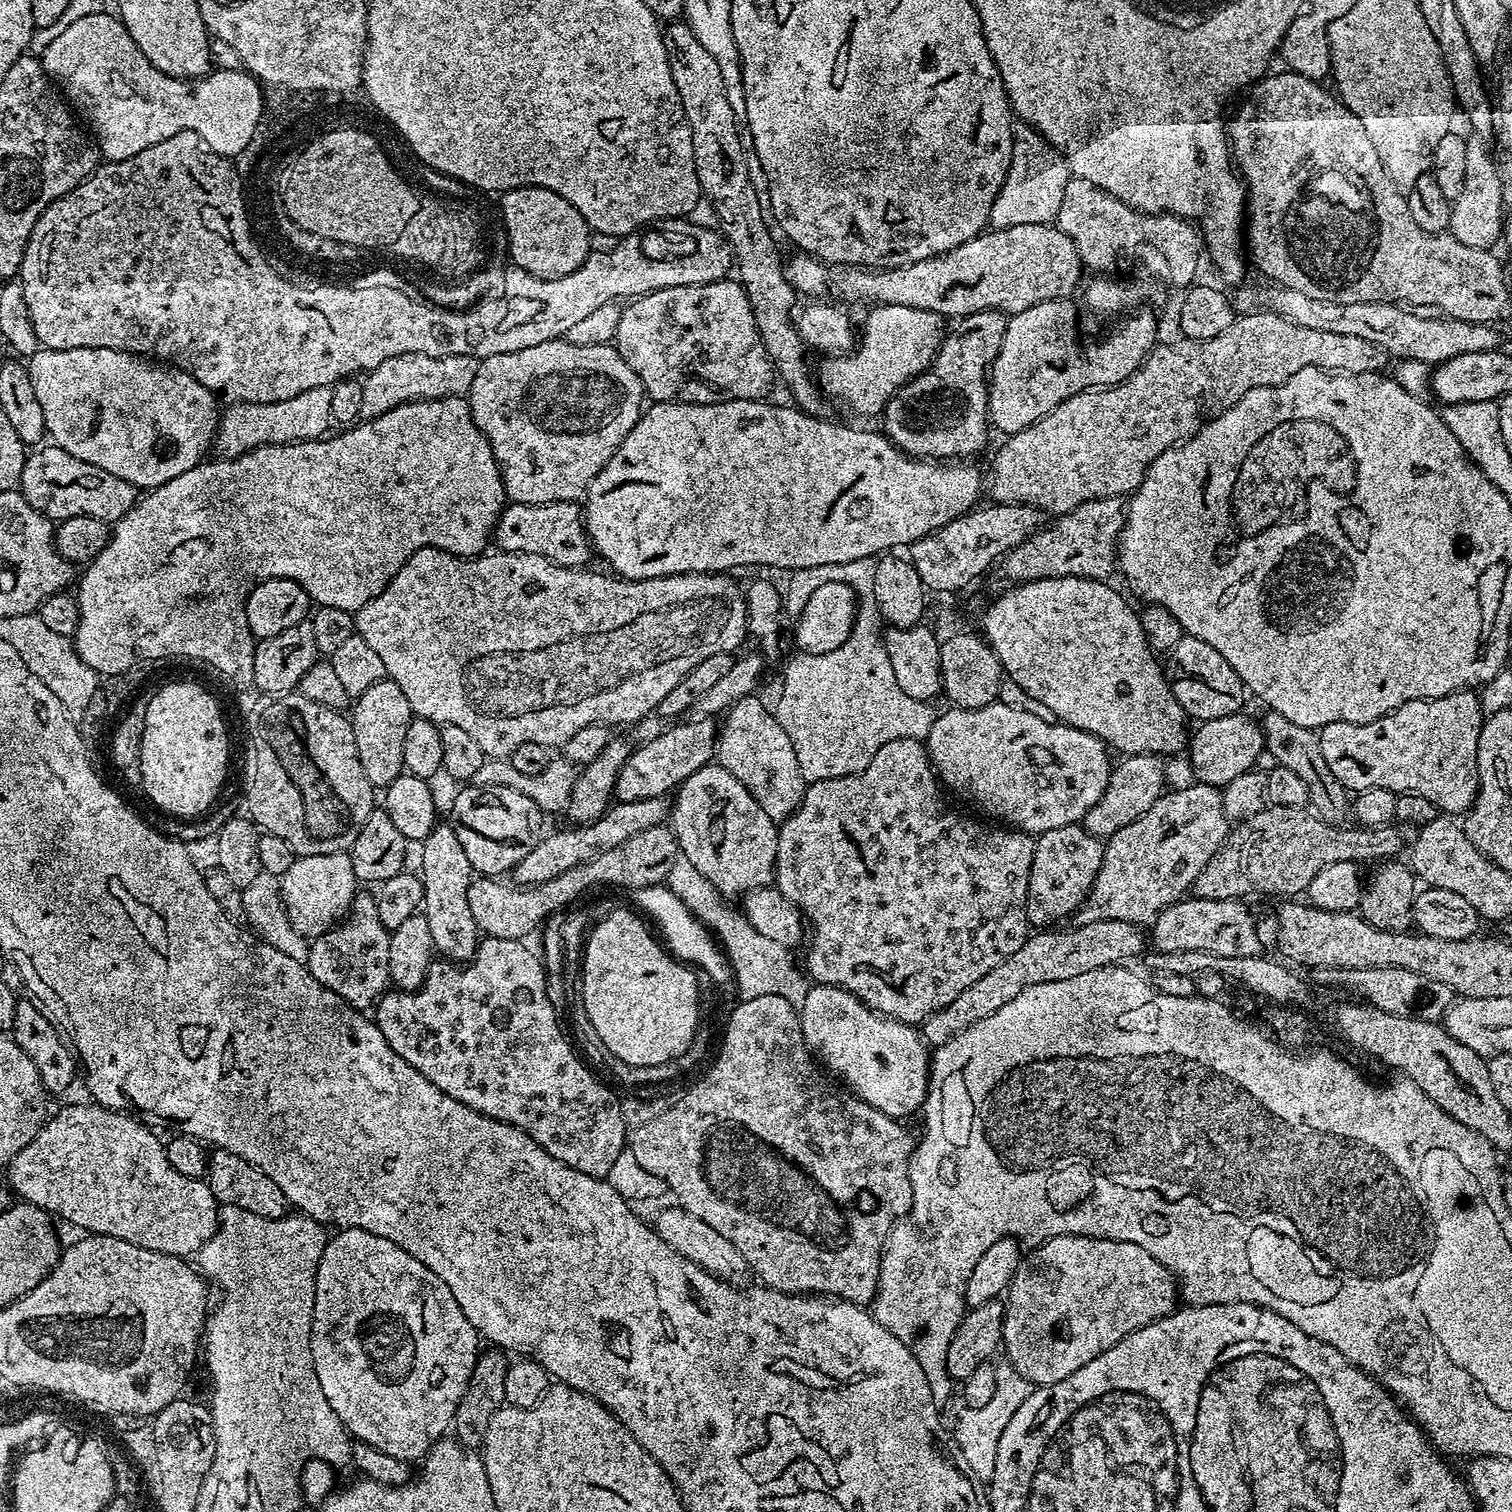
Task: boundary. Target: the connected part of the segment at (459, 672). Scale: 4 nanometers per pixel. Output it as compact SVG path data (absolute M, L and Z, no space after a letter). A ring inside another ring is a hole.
M423 548L414 554L410 554L410 558L402 566L402 570L398 570L398 574L394 574L394 578L386 586L386 590L382 590L382 594L378 594L378 598L374 598L370 602L366 602L366 606L362 606L355 613L355 635L366 638L366 643L377 652L382 658L382 666L386 666L387 679L398 682L398 687L402 689L402 694L406 694L406 698L410 701L413 713L421 720L428 720L431 724L437 726L441 724L449 724L450 726L462 726L462 730L466 730L466 734L470 734L470 738L474 738L474 742L478 742L478 746L482 746L485 757L488 758L508 758L514 750L518 750L518 746L522 746L522 742L538 742L539 744L547 744L549 746L563 746L566 738L571 738L578 730L582 730L582 726L590 726L607 722L609 725L616 724L635 725L636 721L644 720L647 716L656 712L658 702L662 702L662 698L666 698L666 694L670 694L670 690L674 690L674 686L678 686L678 682L682 682L682 678L686 678L686 674L690 674L690 670L694 670L694 666L698 666L698 662L702 662L702 658L710 658L710 654L718 654L719 652L735 653L736 647L744 640L744 635L749 635L748 629L748 610L745 600L745 589L739 588L731 579L731 575L722 572L687 572L686 574L674 574L673 576L659 576L658 578L650 578L649 580L626 580L623 578L613 578L611 575L603 576L600 572L588 572L587 567L582 568L563 568L558 566L554 561L542 558L538 554L522 554L521 552L501 552L493 551L493 556L489 554L481 554L475 558L467 556L455 556L441 548Z

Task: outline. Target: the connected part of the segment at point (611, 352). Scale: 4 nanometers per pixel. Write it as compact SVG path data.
M567 338L538 342L538 346L526 346L526 350L510 354L487 356L480 361L466 399L478 430L482 430L494 450L505 495L514 504L583 501L590 482L614 458L614 450L634 430L646 407L646 393L638 374L622 362L622 354L615 346L578 346Z

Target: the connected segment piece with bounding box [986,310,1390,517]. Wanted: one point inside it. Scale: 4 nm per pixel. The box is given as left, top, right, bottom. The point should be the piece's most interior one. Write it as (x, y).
(1099, 443)

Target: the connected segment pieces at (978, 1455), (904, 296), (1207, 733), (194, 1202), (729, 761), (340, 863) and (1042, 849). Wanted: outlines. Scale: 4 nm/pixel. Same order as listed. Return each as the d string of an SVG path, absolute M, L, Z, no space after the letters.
M1007 1362L996 1364L996 1377L998 1383L994 1386L994 1395L990 1398L990 1402L986 1402L986 1406L961 1407L960 1413L956 1416L956 1448L960 1451L959 1459L967 1475L976 1482L981 1482L980 1480L991 1482L994 1478L994 1465L998 1459L998 1442L1006 1431L1010 1418L1014 1418L1018 1406L1022 1406L1022 1402L1026 1402L1026 1398L1030 1398L1030 1394L1034 1391L1034 1385L1026 1378L1022 1378L1022 1374Z
M1050 223L985 230L949 252L902 268L831 268L814 256L796 254L792 261L787 261L786 271L797 293L808 296L804 298L824 298L832 291L840 302L849 296L858 300L870 298L879 305L914 306L936 312L942 318L963 318L982 310L1011 314L1030 310L1030 306L1038 306L1043 300L1071 297L1082 265L1074 242L1055 223Z
M1244 715L1214 718L1201 723L1197 732L1195 729L1191 733L1190 747L1186 754L1192 759L1194 774L1199 783L1213 784L1216 788L1223 789L1225 784L1234 782L1234 778L1238 778L1240 774L1255 769L1258 764L1256 759L1265 755L1263 727Z
M87 1102L88 1104L68 1104L65 1108L60 1108L56 1113L51 1113L50 1118L45 1119L43 1126L38 1130L38 1134L34 1134L34 1138L25 1148L20 1151L11 1164L6 1169L8 1175L7 1183L10 1185L11 1191L25 1204L33 1204L39 1208L45 1208L53 1217L61 1216L64 1220L69 1220L76 1228L84 1228L85 1233L95 1234L97 1236L113 1236L114 1238L122 1238L126 1242L134 1242L134 1246L142 1246L146 1250L154 1250L162 1254L170 1254L181 1258L188 1258L199 1253L202 1246L206 1246L206 1242L216 1232L216 1227L220 1224L221 1205L217 1204L214 1194L210 1190L210 1186L204 1180L195 1180L194 1178L186 1178L186 1174L178 1174L178 1170L174 1170L174 1166L170 1166L170 1162L164 1153L165 1141L159 1140L146 1125L143 1119L137 1118L135 1115L127 1116L127 1111L117 1110L114 1108L104 1108L101 1104L95 1102Z
M753 694L733 704L718 728L715 759L720 767L730 770L746 790L770 814L770 818L783 822L798 810L804 797L806 781L802 778L802 766L798 766L798 754L786 735L786 730L776 720L775 711Z
M349 853L299 856L280 883L281 903L284 905L288 921L291 922L295 935L302 935L306 940L313 940L335 927L351 907L353 898L358 894L358 881L353 870L353 862Z
M1079 823L1058 826L1058 830L1046 830L1039 833L1035 841L1026 914L1029 925L1052 926L1064 922L1067 916L1069 919L1088 897L1088 891L1094 886L1094 878L1102 866L1105 841L1099 836L1090 835Z

